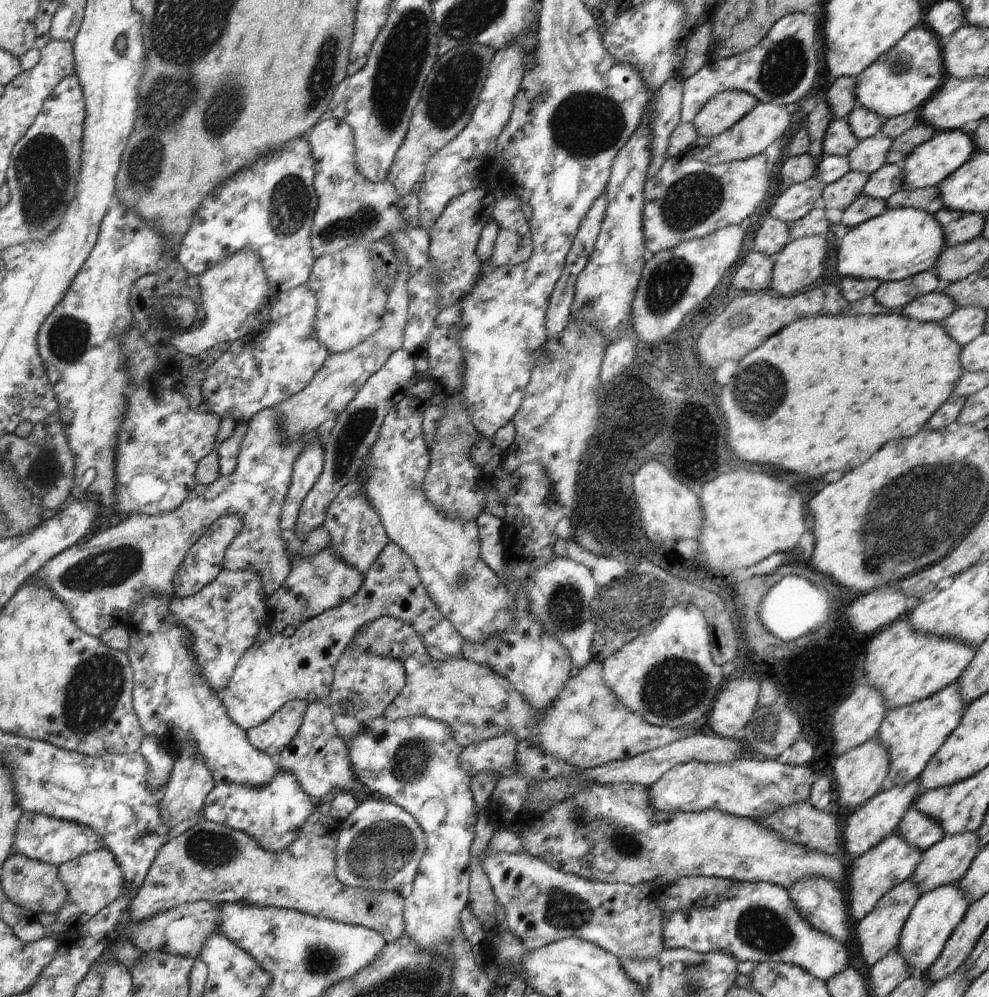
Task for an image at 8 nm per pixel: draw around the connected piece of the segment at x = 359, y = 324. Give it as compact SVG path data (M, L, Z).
M362 243L315 260L306 286L317 300L313 324L316 338L330 354L343 353L362 344L382 328L388 293L375 281L374 267Z

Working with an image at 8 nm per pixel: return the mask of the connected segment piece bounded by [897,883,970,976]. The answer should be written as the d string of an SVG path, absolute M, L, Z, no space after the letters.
M956 883L938 887L932 892L920 895L908 920L904 923L898 943L898 952L907 963L911 976L923 975L930 965L940 956L944 945L955 932L957 924L964 918L969 902L965 899Z

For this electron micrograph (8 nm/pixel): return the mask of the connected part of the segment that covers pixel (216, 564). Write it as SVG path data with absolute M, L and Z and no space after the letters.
M235 512L226 513L208 527L208 530L187 550L186 556L172 577L174 597L191 597L217 578L224 568L225 552L242 528L243 519Z

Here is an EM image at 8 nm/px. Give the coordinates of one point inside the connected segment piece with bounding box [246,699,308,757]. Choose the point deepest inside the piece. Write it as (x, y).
(270, 737)

